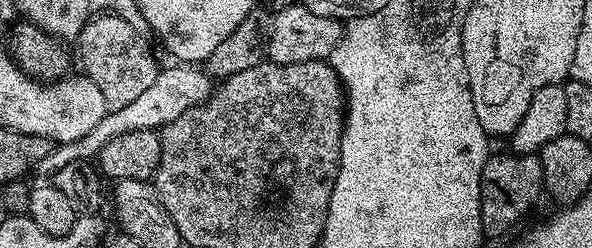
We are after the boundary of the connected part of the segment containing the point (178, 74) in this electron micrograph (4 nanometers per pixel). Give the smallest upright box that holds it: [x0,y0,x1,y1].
[37,64,214,177]

